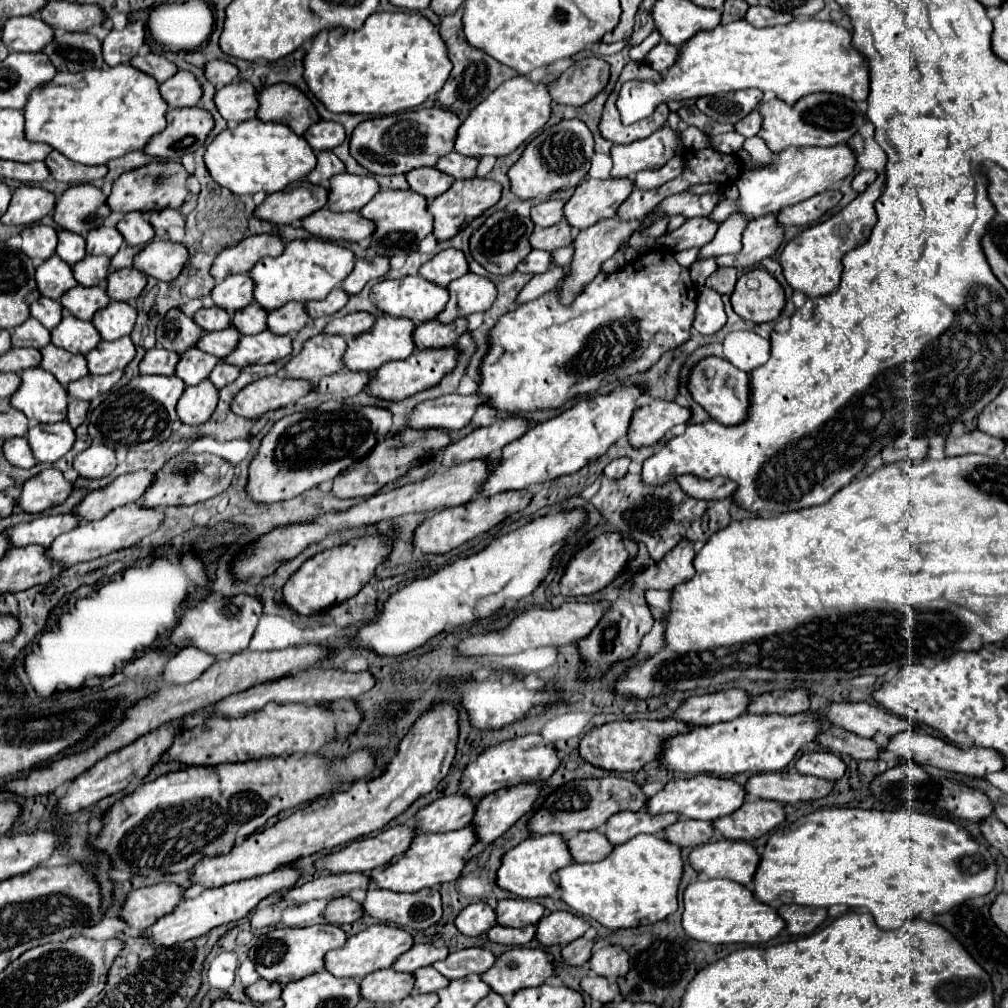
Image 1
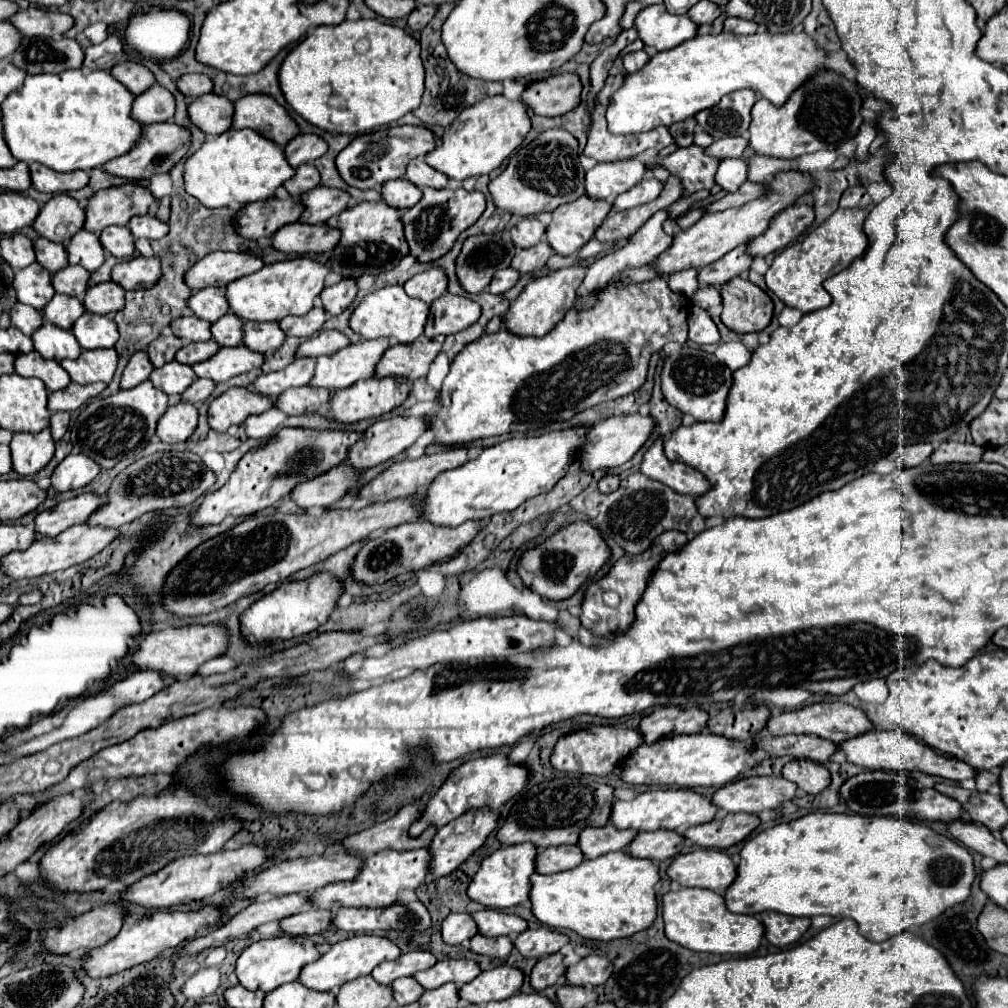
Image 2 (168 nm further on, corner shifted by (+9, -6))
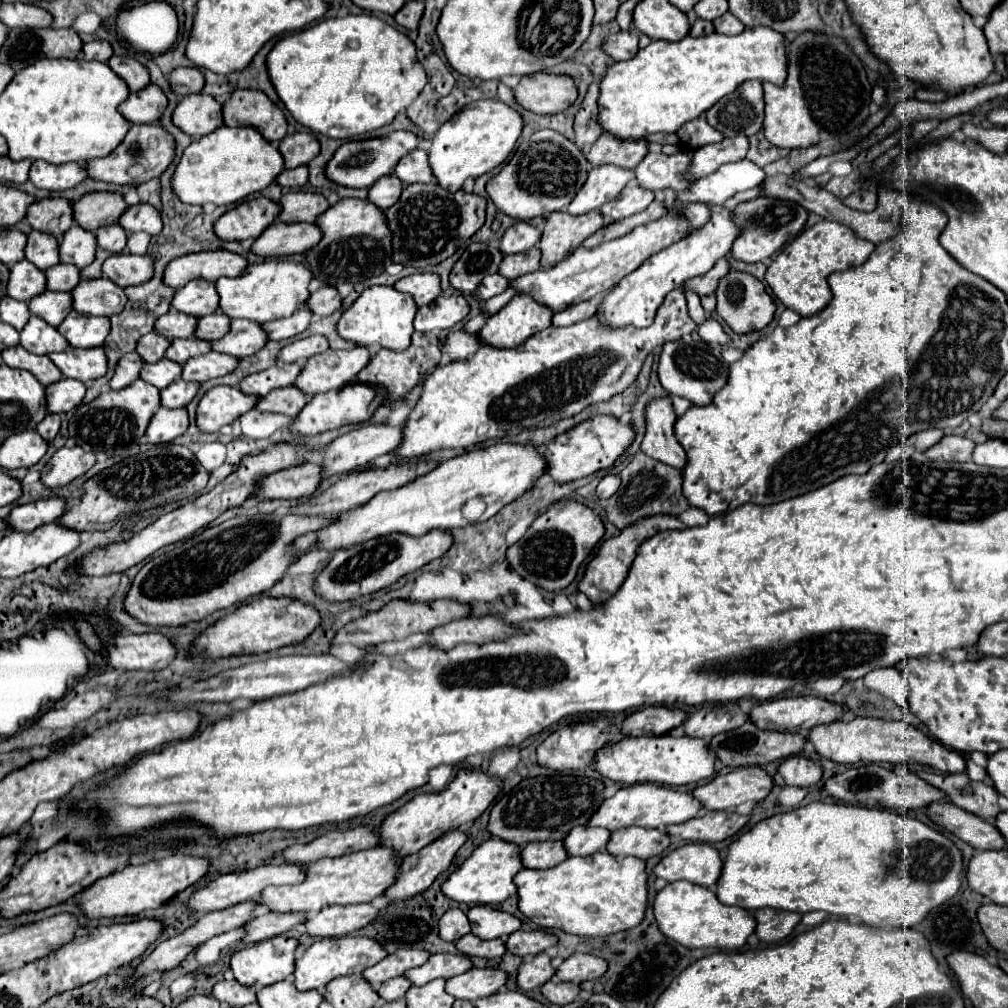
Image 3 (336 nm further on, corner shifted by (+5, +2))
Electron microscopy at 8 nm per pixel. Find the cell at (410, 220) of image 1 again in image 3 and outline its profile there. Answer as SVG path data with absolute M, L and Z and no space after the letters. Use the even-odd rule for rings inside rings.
M343 198L317 220L323 240L309 252L309 268L315 278L329 286L361 282L379 276L391 264L391 228L387 216L371 200Z

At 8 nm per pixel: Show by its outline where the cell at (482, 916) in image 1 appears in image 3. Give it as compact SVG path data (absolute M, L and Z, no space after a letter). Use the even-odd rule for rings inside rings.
M451 908L439 920L439 936L447 942L453 942L453 940L469 934L471 932L469 926L471 924L467 920L467 914L461 908Z

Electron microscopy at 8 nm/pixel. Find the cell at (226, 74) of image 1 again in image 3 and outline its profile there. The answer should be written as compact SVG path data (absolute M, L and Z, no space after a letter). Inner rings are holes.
M175 68L169 76L171 90L181 98L193 92L201 92L205 86L205 78L197 68Z

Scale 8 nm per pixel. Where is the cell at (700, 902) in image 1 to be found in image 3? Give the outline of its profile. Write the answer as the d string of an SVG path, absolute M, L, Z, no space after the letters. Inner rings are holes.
M671 882L667 884L655 898L653 904L655 918L659 922L659 930L671 940L687 946L687 948L725 948L737 950L747 938L755 932L757 920L745 908L727 908L715 900L715 892L691 884L691 882Z

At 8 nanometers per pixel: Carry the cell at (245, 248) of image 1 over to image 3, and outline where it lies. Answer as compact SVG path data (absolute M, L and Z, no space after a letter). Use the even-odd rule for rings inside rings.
M213 250L213 252L197 252L197 254L187 254L181 258L171 260L171 264L165 268L165 276L163 282L171 288L181 288L183 284L191 282L191 280L209 280L215 282L221 276L239 276L243 270L247 268L247 258L229 250Z

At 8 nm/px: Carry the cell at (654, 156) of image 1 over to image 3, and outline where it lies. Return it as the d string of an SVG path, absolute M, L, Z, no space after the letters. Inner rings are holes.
M603 164L603 168L591 168L587 182L567 210L571 214L587 214L591 210L599 210L605 202L613 200L633 178L633 170L627 172L625 168L611 168L611 164Z

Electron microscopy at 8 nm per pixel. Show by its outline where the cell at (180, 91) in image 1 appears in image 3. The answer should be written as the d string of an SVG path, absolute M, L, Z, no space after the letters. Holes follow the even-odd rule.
M149 84L143 90L131 94L121 106L119 112L131 122L131 124L151 124L157 122L165 108L167 108L167 96L157 84Z

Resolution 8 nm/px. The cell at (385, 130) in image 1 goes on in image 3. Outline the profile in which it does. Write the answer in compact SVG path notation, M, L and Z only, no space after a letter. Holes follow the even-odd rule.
M397 130L391 132L389 136L383 138L369 138L369 140L349 140L345 142L335 156L329 160L325 172L327 176L341 184L341 186L351 186L351 188L369 188L373 186L381 176L387 176L395 170L395 164L405 156L405 152L411 152L419 146L423 138L409 132L409 130Z

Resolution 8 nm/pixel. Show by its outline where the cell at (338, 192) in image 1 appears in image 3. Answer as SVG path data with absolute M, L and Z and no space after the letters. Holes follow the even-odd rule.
M287 192L281 198L281 222L315 222L331 204L317 192Z

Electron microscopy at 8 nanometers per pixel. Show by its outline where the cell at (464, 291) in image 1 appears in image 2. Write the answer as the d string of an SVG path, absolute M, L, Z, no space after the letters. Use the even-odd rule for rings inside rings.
M443 294L429 306L429 316L425 322L425 336L435 338L439 334L449 336L469 328L481 316L479 304L467 296Z

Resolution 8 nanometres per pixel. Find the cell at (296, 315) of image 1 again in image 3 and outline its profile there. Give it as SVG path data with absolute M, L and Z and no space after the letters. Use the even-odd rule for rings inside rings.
M233 320L229 334L221 340L213 342L213 350L233 354L239 358L257 354L267 344L267 336L263 336L263 326L253 320Z

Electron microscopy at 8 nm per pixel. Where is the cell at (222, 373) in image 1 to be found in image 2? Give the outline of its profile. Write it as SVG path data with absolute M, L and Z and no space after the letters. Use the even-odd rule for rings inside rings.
M197 378L197 380L187 388L187 392L179 394L179 402L189 402L189 404L203 402L203 400L209 398L209 394L213 392L213 388L215 388L215 382L213 382L213 380Z

